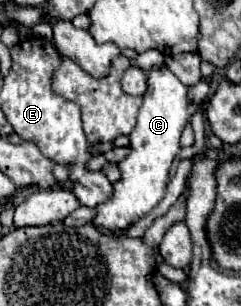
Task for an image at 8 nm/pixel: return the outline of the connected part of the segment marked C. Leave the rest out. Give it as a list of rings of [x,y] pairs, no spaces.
[[[151,70],[147,80],[147,92],[143,94],[143,106],[137,114],[137,126],[131,132],[131,150],[127,158],[119,162],[119,170],[123,178],[113,184],[113,198],[99,204],[95,224],[103,226],[105,230],[125,230],[135,220],[145,216],[165,194],[169,182],[169,168],[179,152],[179,138],[183,128],[191,122],[191,114],[187,112],[189,98],[187,88],[171,74],[171,70]]]

